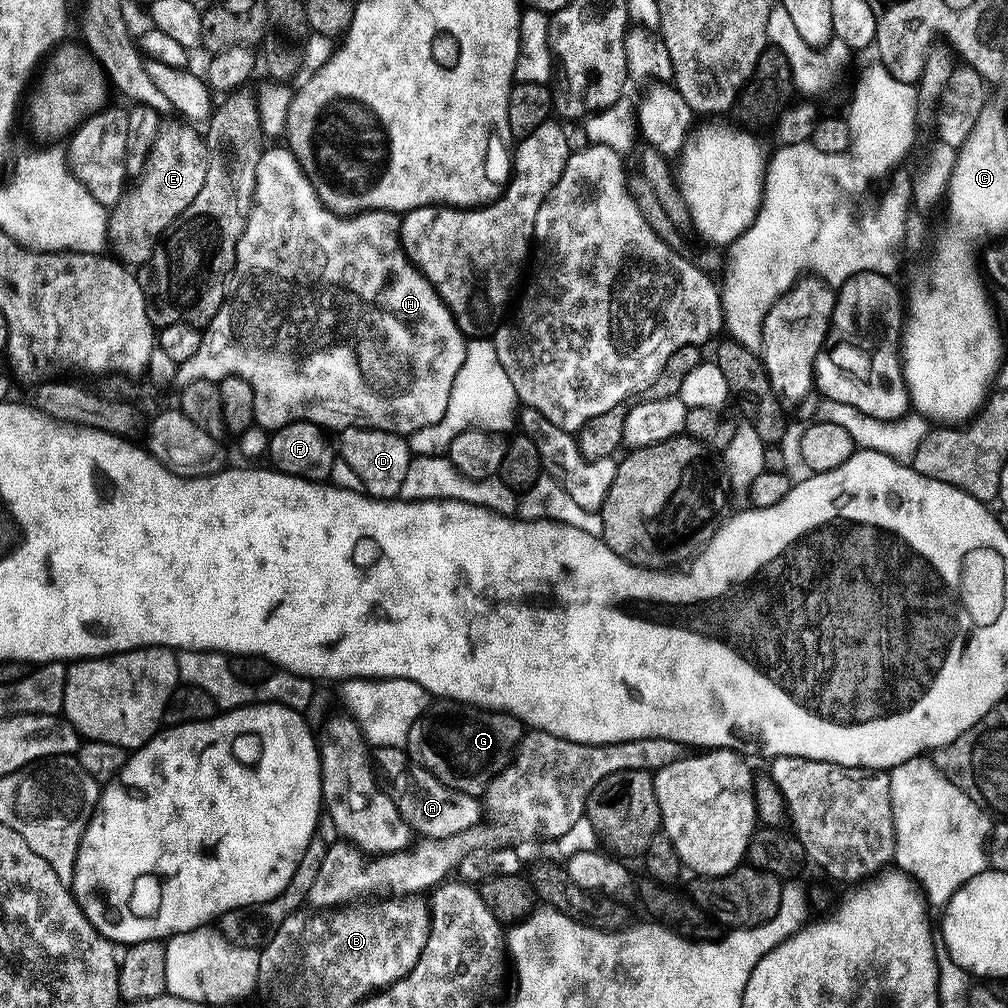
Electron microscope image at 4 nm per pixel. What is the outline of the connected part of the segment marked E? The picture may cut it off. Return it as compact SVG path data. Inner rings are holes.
M165 123L144 164L144 171L135 181L136 186L125 191L108 213L108 244L113 248L115 259L128 266L147 265L174 218L198 198L198 190L202 190L206 182L207 169L206 144L201 133L199 136L178 124Z

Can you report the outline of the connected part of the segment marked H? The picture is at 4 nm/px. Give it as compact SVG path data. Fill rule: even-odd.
M272 146L265 147L264 153L262 154L262 158L258 162L258 178L256 179L256 189L254 190L254 199L252 199L252 209L250 210L250 214L248 215L248 221L246 222L246 226L244 227L244 233L242 234L242 238L238 242L238 246L236 247L236 265L232 267L231 277L226 285L226 295L224 301L222 302L222 306L218 310L218 314L214 314L214 318L209 324L203 329L202 335L200 337L200 345L198 346L197 352L192 355L190 358L186 358L186 362L182 362L178 365L175 372L175 383L177 385L183 386L189 384L190 382L198 382L199 380L215 380L219 381L222 378L226 378L227 376L241 376L242 378L246 378L246 382L250 382L250 390L254 390L254 422L258 426L262 426L263 428L267 428L269 430L275 430L281 428L282 426L286 426L290 422L298 422L299 420L305 420L306 422L310 422L311 424L317 424L319 428L323 428L325 430L331 430L331 428L336 428L335 430L343 430L345 428L370 428L370 422L380 422L380 424L374 425L374 430L386 430L387 432L396 432L399 436L409 437L413 432L417 432L418 430L422 430L426 426L434 426L434 422L438 422L442 418L442 414L446 414L446 402L450 402L450 390L454 386L454 378L458 378L458 370L462 370L462 362L466 358L466 350L468 349L466 343L466 337L463 332L461 332L460 328L456 324L456 319L453 318L452 312L447 306L442 302L442 298L440 295L435 292L432 288L432 283L428 281L426 277L420 273L419 268L416 267L413 261L409 260L407 254L404 252L404 243L400 241L400 221L401 217L397 215L395 212L373 212L371 210L366 212L356 212L355 214L348 214L352 216L339 216L336 212L331 212L330 209L327 208L326 205L320 201L321 193L314 187L312 181L309 180L308 175L302 170L302 166L300 165L300 160L291 150L291 147L284 146L284 148L272 148ZM318 324L328 324L330 328L334 328L334 324L366 324L366 328L362 326L360 328L360 346L362 346L362 358L366 360L366 364L364 364L364 360L358 356L360 352L350 352L348 348L338 348L338 346L334 346L334 342L336 342L336 338L332 338L332 336L328 336L326 332L322 332L322 330L318 330ZM382 372L398 372L398 386L400 386L400 400L388 400L388 402L384 402L384 398L380 396L380 394L384 394L386 390L380 390L380 388L376 388L372 382L370 382L370 378L368 376L384 376Z

